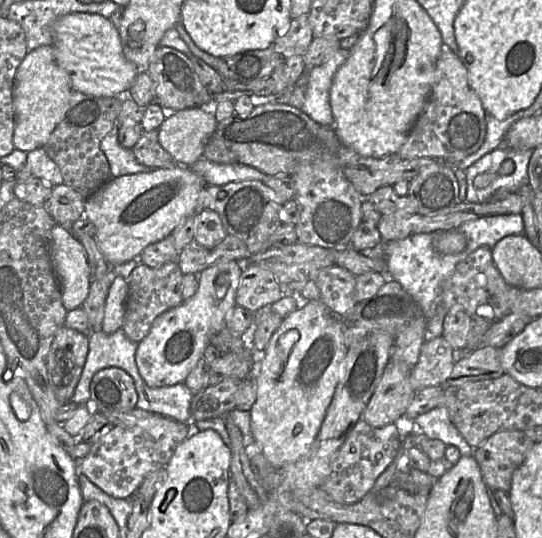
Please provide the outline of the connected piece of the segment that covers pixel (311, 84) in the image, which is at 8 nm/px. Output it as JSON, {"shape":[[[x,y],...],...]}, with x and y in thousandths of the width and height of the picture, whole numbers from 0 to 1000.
{"shape":[[[627,89],[603,115],[566,132],[565,182],[555,204],[592,232],[616,236],[609,164],[620,132],[644,99],[644,91]]]}

